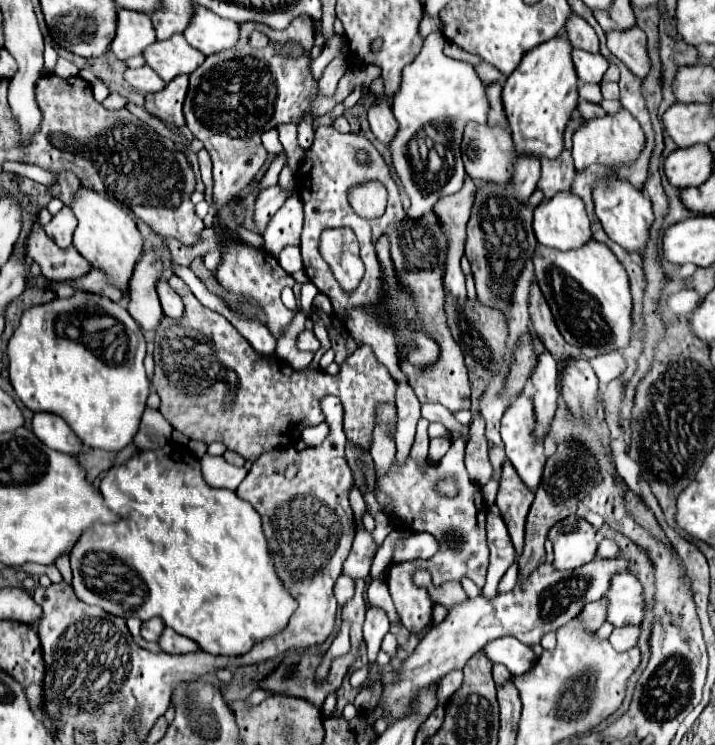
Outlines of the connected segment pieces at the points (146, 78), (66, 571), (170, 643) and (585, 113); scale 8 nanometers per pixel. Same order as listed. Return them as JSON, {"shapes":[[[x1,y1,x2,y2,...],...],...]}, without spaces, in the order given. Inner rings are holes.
{"shapes":[[[142,66,142,68,136,68,136,70,128,68,124,78,132,88,136,88,140,92,158,92,166,86,166,82,150,66]],[[67,552,60,558,58,558,55,562,56,567,58,570,60,570,60,573,62,574,62,577,65,582,68,582,68,584,71,585,72,583,72,570,70,567,70,552]],[[166,628,158,640,160,648,166,652,166,654,188,654,188,652,196,652,198,650,198,644,176,634,172,628]],[[580,100,580,102,578,102,578,114,580,114,582,118,586,118,586,120,606,116,606,112,604,112,602,106,598,106,598,104,590,104,590,102,586,102,586,100]]]}

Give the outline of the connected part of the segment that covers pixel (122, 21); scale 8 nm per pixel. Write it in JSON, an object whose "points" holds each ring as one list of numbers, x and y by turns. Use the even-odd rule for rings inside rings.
{"points":[[118,8,118,32,112,42,112,52,120,60,142,54,152,42,156,42,156,32,152,20,144,12]]}

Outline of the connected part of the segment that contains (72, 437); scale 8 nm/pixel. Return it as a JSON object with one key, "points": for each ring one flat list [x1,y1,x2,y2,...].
{"points":[[44,412,34,414,32,432,36,434,36,438,40,438,40,442,44,442,52,450,68,454,80,454,80,450,84,450,78,436,56,414,44,414]]}

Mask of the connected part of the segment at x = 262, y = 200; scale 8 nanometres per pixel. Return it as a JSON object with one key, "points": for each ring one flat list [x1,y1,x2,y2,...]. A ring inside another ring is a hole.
{"points":[[280,184,270,186,270,188,266,188,266,190,260,192,260,196,256,200,256,206,254,206,254,222,260,228,260,232,266,230,270,218,280,210,280,206,286,200,286,196,288,194,280,188]]}

